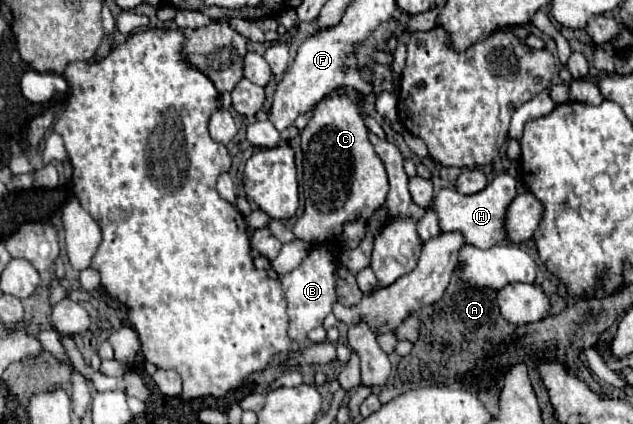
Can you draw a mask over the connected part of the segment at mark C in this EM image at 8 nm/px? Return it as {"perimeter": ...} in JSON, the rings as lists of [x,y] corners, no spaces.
{"perimeter":[[[340,94],[318,104],[316,114],[302,130],[302,150],[306,208],[292,228],[296,238],[312,246],[338,240],[346,224],[356,220],[368,222],[384,206],[388,176],[368,140],[368,128],[362,122],[360,110],[348,96]]]}

